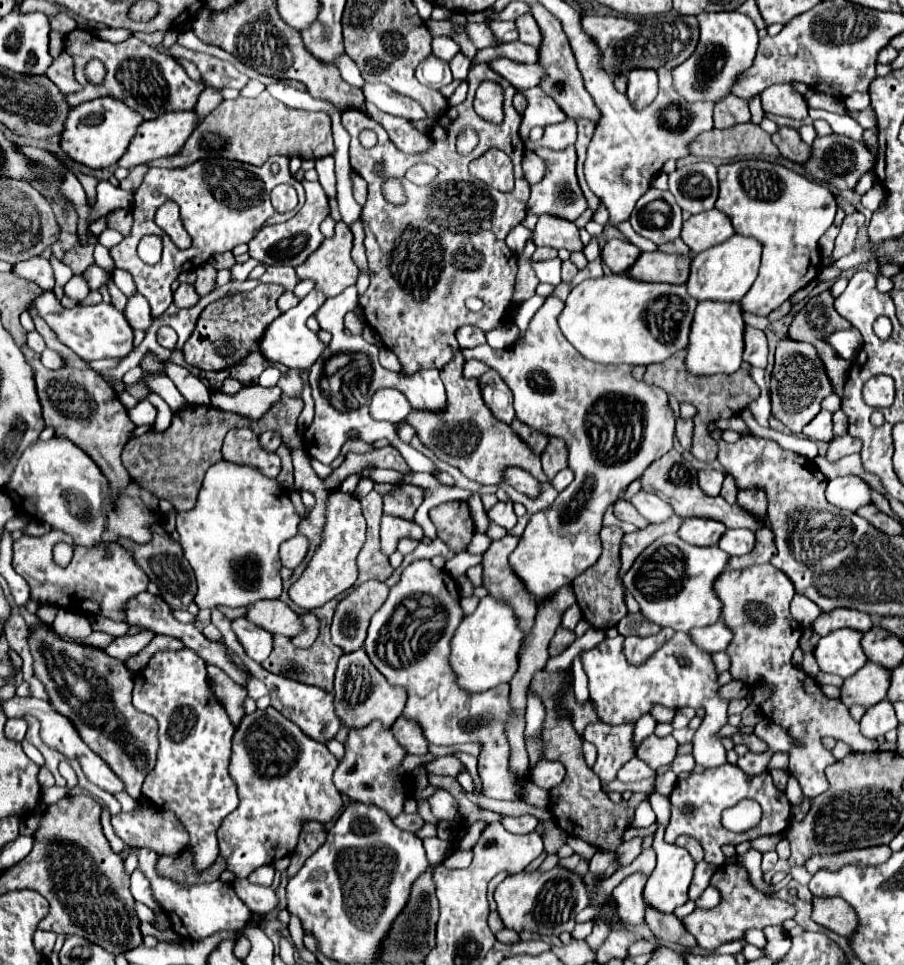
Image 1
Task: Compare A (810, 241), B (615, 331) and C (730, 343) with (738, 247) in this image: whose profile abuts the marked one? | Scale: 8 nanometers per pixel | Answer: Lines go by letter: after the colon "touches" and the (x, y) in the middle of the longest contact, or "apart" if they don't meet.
A: touches (760, 260)
B: touches (690, 293)
C: touches (719, 301)

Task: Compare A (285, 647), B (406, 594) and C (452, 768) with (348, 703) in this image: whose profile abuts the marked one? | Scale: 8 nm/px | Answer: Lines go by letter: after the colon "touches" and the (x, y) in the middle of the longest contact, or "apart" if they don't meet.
A: touches (335, 671)
B: touches (387, 679)
C: apart

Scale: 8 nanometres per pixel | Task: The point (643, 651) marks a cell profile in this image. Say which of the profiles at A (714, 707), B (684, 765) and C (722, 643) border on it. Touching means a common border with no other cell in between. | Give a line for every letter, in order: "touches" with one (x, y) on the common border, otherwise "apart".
A: touches (648, 657)
B: apart
C: apart

